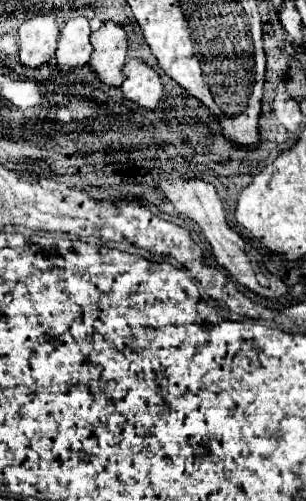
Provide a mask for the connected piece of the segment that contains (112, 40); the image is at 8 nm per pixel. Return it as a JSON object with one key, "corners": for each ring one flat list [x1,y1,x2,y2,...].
{"corners":[[105,22,99,30,91,32,93,56,91,66,99,78,109,86,123,82,123,64,127,58,127,34,121,24]]}

